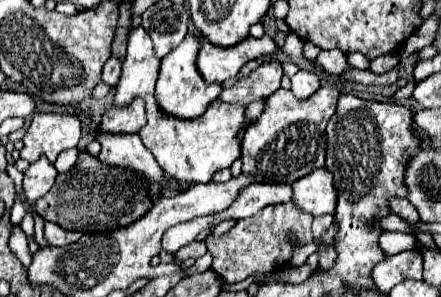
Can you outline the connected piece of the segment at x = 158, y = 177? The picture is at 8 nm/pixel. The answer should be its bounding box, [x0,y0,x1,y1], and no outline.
[97,132,179,198]

